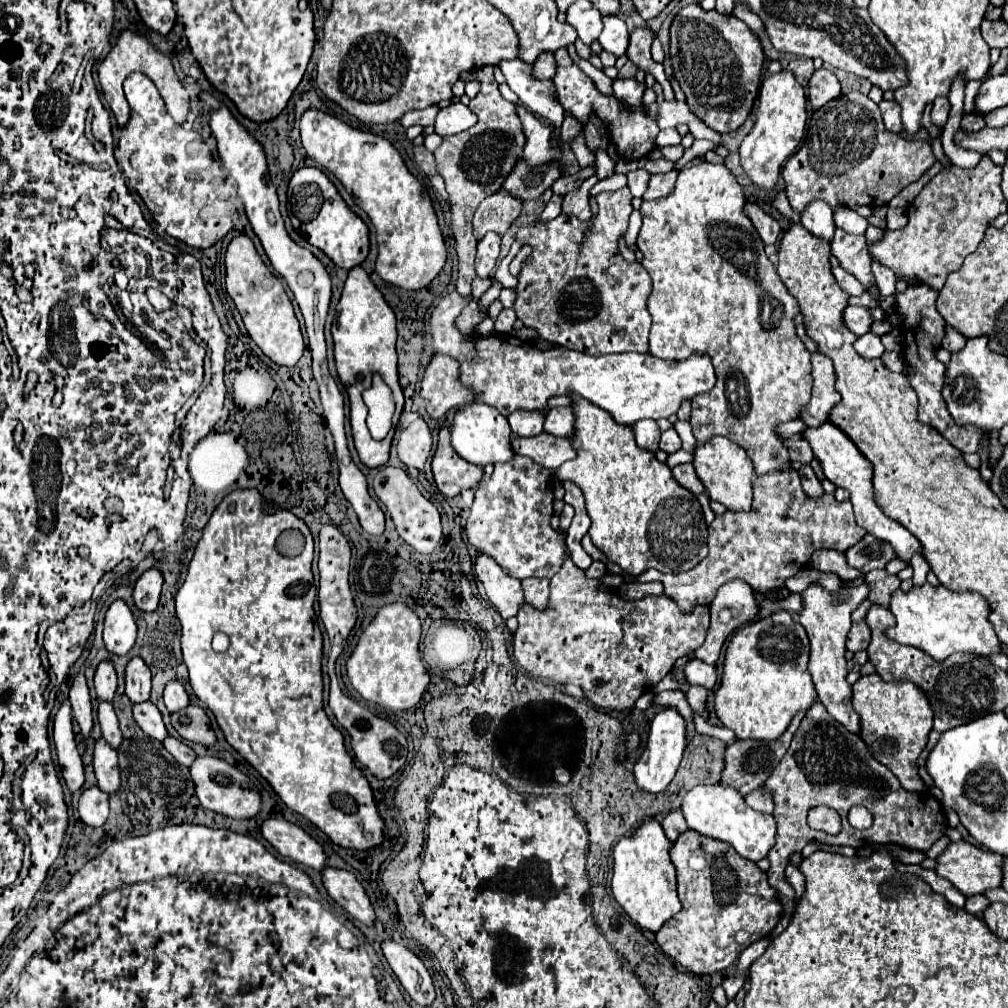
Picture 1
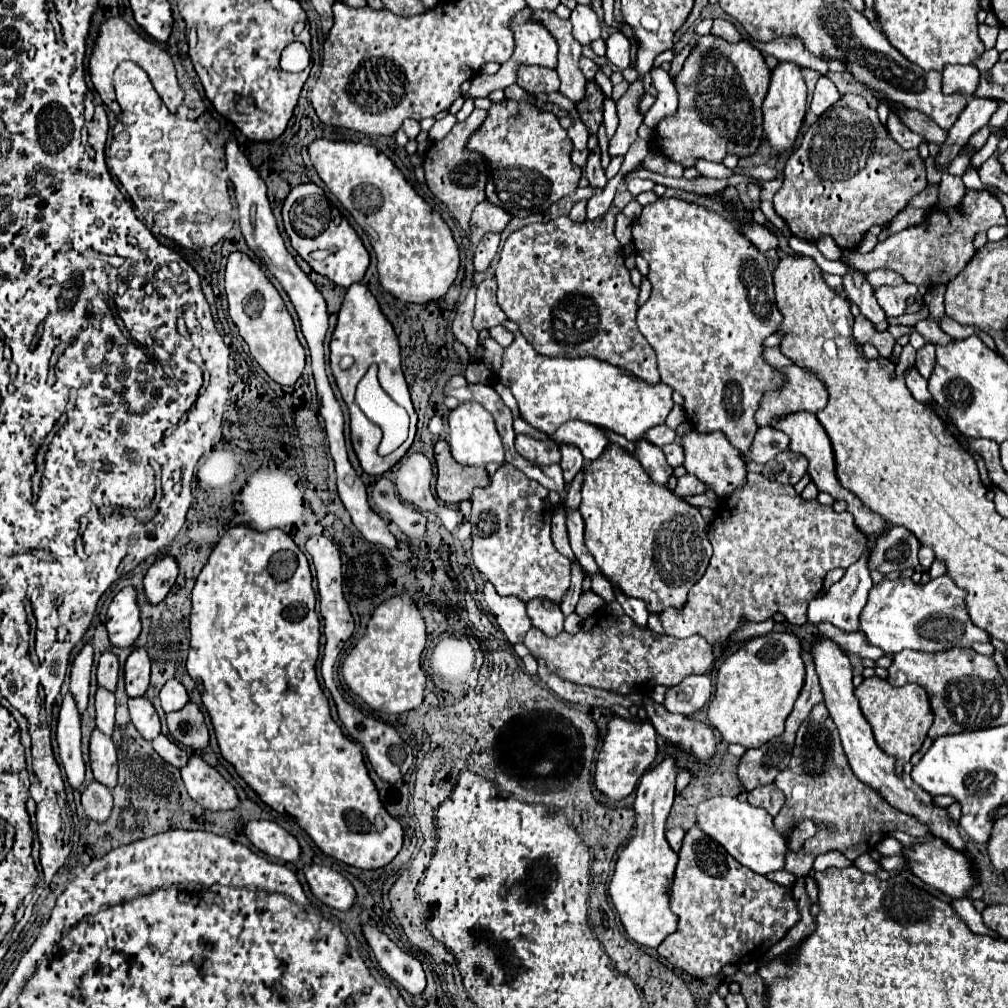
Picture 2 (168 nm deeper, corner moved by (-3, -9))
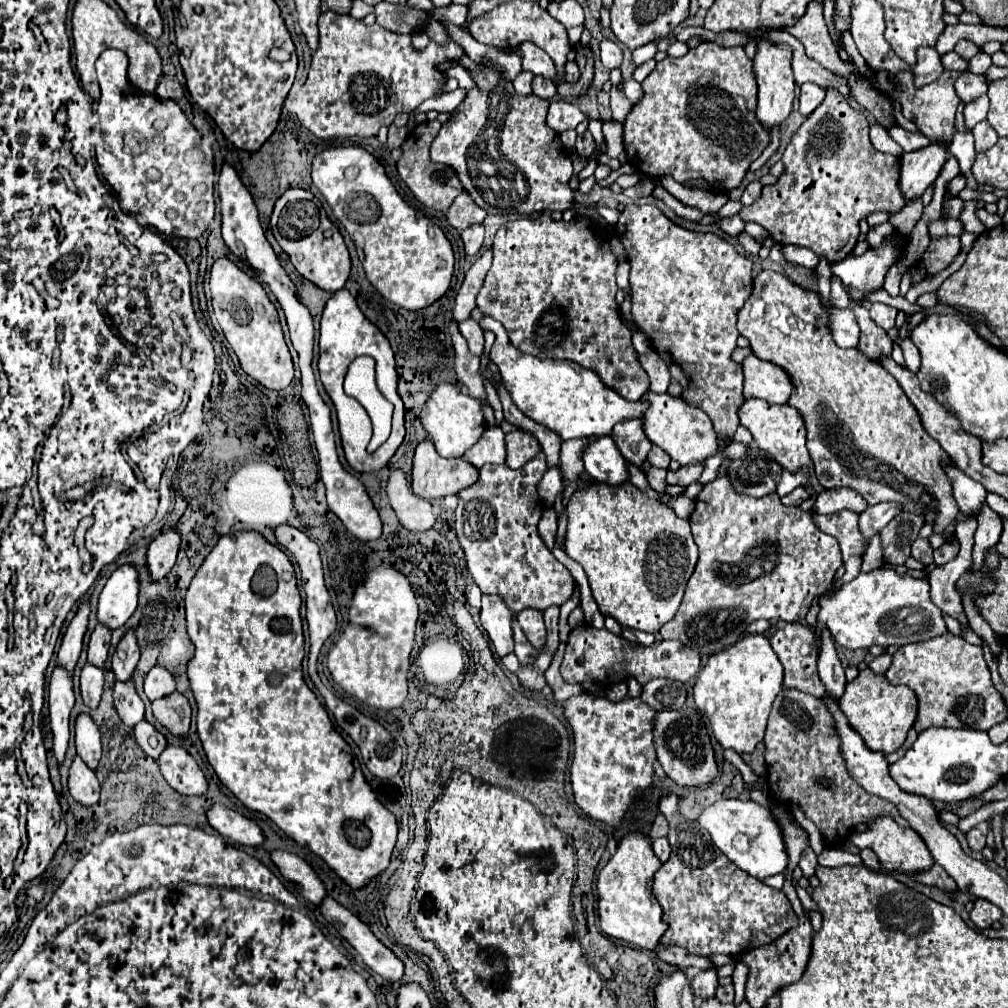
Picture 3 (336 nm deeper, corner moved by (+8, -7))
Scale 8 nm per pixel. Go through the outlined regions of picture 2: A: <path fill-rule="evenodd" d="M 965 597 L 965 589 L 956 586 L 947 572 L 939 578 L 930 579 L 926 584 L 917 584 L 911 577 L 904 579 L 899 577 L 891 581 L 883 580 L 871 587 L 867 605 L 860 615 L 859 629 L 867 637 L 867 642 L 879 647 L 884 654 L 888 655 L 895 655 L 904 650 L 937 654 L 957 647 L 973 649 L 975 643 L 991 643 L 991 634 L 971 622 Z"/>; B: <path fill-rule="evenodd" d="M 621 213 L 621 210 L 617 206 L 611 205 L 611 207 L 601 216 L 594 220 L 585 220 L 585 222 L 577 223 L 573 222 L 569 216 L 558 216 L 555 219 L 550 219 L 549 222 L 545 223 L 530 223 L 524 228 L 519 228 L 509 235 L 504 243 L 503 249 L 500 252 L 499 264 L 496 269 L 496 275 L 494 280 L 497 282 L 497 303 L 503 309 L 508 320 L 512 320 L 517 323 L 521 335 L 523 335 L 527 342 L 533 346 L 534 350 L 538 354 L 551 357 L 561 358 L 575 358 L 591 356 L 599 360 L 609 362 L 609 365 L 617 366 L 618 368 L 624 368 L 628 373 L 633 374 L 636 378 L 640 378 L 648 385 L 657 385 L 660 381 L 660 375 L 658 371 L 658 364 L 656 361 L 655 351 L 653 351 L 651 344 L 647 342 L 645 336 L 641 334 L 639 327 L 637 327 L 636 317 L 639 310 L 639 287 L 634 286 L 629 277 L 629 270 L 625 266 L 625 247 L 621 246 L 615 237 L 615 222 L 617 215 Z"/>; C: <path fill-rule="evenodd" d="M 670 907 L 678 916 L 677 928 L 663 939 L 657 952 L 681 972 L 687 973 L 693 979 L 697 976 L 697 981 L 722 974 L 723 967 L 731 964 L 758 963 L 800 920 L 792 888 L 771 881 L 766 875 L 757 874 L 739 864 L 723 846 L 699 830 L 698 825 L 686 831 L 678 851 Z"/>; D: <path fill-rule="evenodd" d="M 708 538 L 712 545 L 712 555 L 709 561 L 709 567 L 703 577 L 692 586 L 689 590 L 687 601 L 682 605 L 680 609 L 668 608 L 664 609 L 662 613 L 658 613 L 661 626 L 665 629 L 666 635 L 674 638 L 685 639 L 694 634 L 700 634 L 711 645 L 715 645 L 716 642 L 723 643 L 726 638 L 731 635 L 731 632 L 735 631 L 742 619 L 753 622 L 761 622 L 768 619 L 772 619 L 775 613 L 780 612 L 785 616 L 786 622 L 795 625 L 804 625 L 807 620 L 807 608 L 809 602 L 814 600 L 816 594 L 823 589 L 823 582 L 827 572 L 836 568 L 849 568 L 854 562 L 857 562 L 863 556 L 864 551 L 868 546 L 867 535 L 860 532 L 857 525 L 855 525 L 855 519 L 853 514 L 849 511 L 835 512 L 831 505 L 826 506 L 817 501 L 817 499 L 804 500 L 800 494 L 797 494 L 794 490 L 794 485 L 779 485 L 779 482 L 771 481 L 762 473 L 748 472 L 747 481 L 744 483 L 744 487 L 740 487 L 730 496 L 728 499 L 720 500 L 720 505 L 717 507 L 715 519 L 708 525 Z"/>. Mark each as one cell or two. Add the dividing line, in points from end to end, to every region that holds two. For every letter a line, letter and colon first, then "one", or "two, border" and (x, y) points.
A: one
B: one
C: one
D: one

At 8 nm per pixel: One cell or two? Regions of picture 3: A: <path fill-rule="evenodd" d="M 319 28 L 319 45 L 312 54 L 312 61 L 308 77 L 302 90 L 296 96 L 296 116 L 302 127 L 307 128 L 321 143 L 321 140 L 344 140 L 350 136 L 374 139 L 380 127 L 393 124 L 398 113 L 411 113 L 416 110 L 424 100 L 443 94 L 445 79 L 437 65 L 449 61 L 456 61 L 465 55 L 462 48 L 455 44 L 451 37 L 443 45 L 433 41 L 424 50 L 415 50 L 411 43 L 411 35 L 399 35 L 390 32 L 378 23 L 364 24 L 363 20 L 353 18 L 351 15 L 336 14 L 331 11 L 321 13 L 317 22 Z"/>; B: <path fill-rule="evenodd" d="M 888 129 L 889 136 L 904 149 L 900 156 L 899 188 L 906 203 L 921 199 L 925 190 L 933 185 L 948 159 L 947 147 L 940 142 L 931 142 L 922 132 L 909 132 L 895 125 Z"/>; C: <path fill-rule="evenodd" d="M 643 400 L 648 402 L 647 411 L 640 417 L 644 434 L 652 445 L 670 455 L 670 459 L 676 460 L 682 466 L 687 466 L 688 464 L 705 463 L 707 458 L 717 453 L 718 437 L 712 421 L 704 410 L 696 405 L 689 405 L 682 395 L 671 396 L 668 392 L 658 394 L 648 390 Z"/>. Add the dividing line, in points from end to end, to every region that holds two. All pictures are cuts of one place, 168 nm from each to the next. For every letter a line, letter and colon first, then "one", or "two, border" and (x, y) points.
A: one
B: two, border (931, 142), (924, 147), (904, 153)
C: one

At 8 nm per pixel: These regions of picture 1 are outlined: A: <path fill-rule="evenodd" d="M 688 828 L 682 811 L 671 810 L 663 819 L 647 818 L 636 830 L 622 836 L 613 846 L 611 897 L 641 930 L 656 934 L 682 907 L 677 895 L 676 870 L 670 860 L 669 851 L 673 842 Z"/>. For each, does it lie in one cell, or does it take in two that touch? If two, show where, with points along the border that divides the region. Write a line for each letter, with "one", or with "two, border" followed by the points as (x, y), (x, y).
A: two, border (660, 819), (663, 832), (673, 841)

